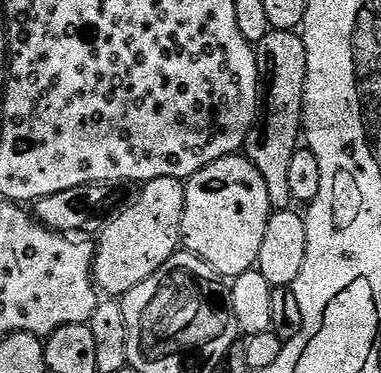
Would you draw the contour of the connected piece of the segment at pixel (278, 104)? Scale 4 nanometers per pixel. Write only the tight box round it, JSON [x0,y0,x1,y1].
[242,31,306,211]

